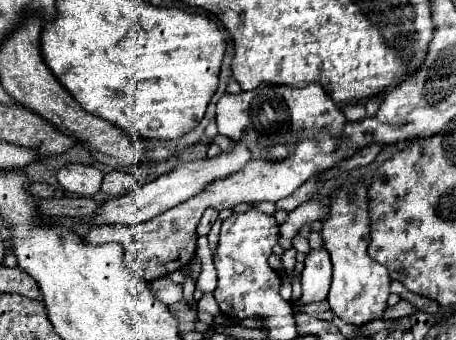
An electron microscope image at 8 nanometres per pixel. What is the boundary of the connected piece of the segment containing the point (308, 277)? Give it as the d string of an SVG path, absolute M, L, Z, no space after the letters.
M311 250L305 258L305 270L301 276L303 296L301 304L309 302L323 302L329 294L331 286L331 260L327 250Z

